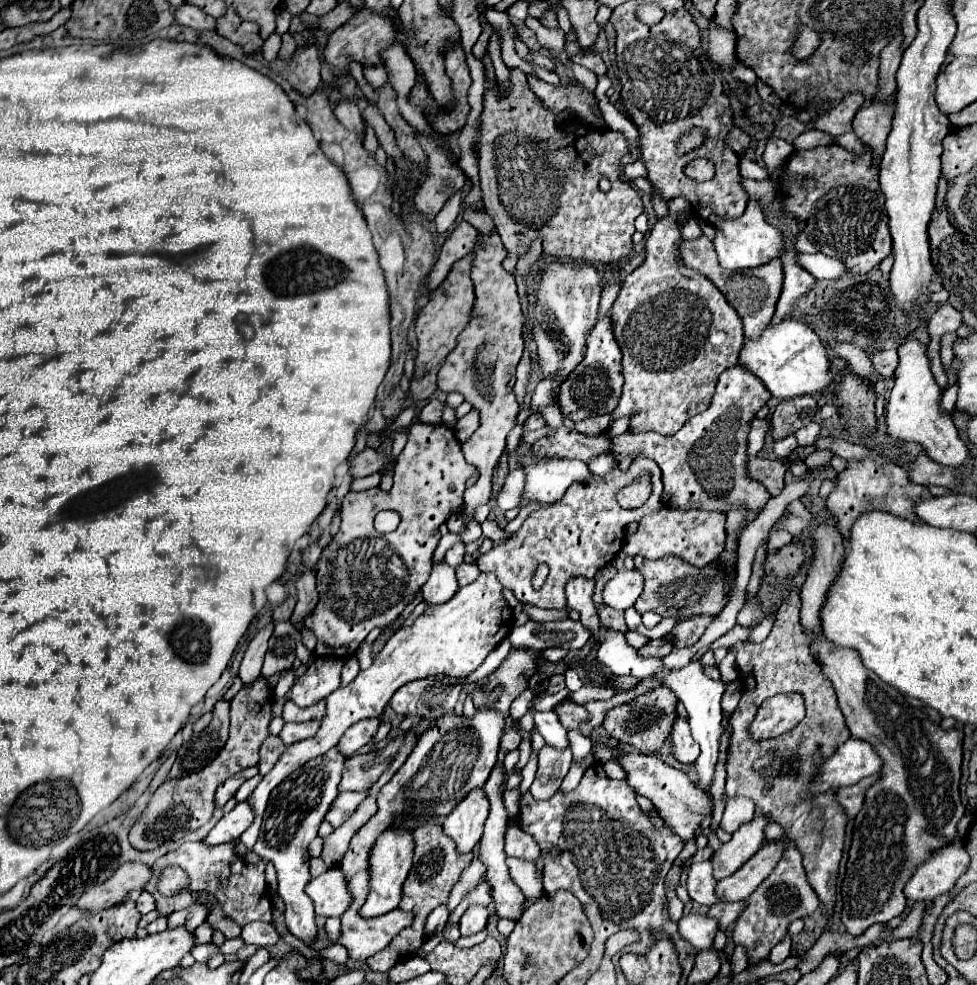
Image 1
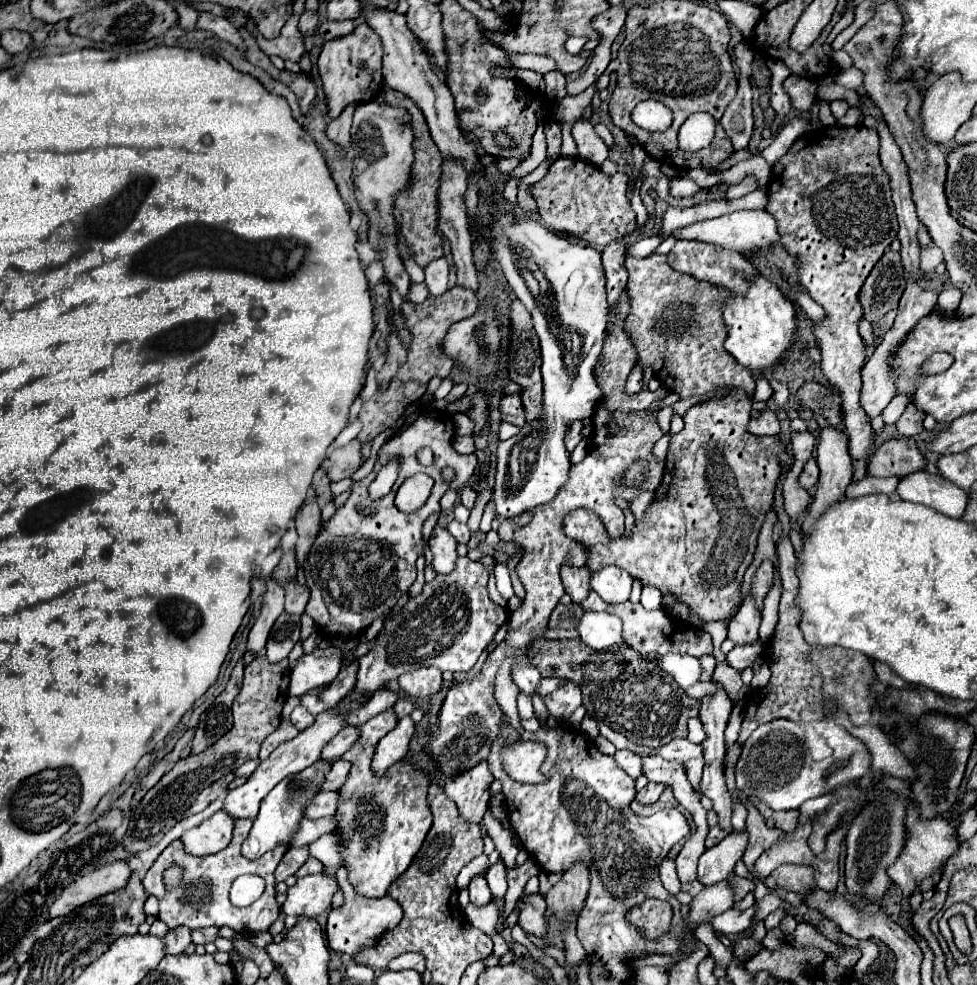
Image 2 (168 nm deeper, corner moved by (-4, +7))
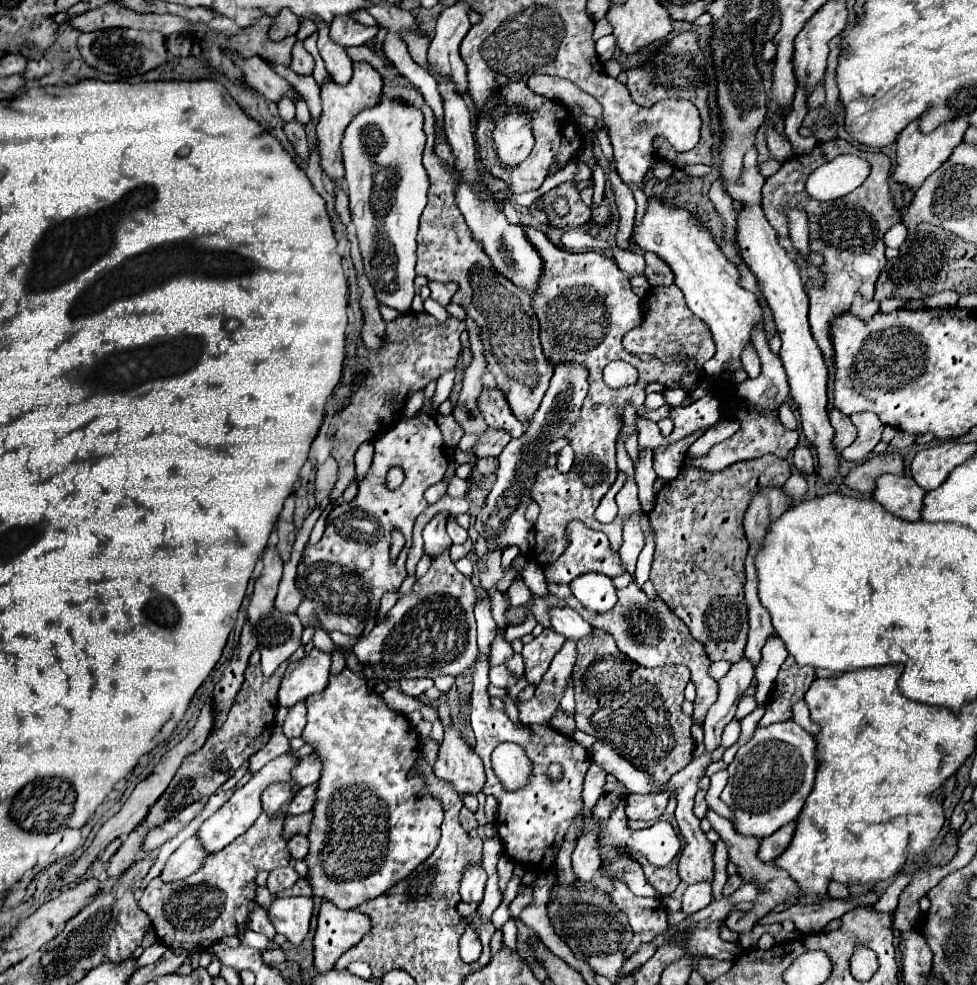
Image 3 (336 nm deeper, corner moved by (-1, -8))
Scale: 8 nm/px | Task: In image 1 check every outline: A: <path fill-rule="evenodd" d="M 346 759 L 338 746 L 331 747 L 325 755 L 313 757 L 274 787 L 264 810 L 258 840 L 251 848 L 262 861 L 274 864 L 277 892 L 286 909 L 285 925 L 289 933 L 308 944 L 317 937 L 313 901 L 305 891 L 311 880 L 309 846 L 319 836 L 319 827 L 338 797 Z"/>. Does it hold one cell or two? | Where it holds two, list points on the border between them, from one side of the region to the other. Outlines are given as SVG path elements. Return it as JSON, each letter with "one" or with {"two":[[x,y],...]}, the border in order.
{"A":"one"}

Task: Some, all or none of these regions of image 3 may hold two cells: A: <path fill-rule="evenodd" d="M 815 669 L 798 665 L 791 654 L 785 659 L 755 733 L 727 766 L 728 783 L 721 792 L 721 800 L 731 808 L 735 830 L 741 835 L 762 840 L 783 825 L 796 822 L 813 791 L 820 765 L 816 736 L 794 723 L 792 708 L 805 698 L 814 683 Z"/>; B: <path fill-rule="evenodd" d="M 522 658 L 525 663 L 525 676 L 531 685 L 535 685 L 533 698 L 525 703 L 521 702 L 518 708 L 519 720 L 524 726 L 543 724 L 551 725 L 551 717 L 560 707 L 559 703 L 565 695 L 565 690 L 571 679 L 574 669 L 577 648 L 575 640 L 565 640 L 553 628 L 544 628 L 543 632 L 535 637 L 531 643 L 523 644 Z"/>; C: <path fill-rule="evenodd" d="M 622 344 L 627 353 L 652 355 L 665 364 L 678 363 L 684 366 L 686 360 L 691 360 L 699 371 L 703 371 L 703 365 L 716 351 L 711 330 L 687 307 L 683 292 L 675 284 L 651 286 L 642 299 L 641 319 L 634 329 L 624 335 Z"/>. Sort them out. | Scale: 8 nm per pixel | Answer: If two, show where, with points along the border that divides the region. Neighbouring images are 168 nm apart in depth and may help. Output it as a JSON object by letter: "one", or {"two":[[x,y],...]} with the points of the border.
{"A":{"two":[[792,719],[775,722],[758,726]]},"B":{"two":[[566,640],[550,660],[548,668],[536,686]]},"C":"one"}

